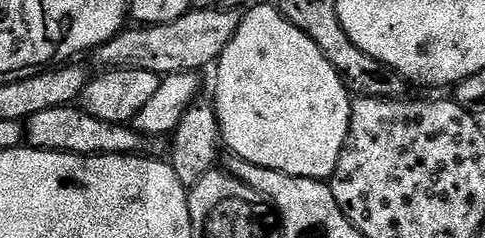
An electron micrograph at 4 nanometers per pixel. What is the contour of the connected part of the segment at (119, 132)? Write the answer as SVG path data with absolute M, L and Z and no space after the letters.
M79 105L45 109L42 113L33 113L33 117L25 123L25 139L30 146L42 151L64 151L70 155L137 155L146 152L147 143L149 143L148 136L140 135L134 126L101 121Z

